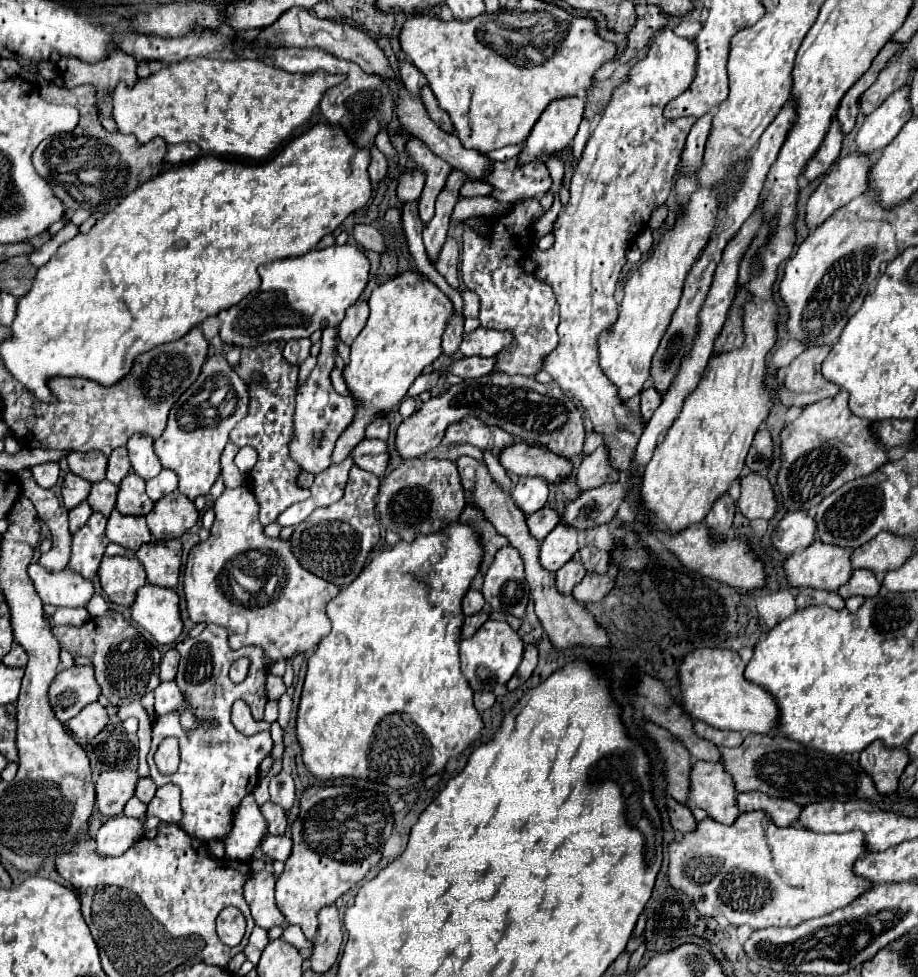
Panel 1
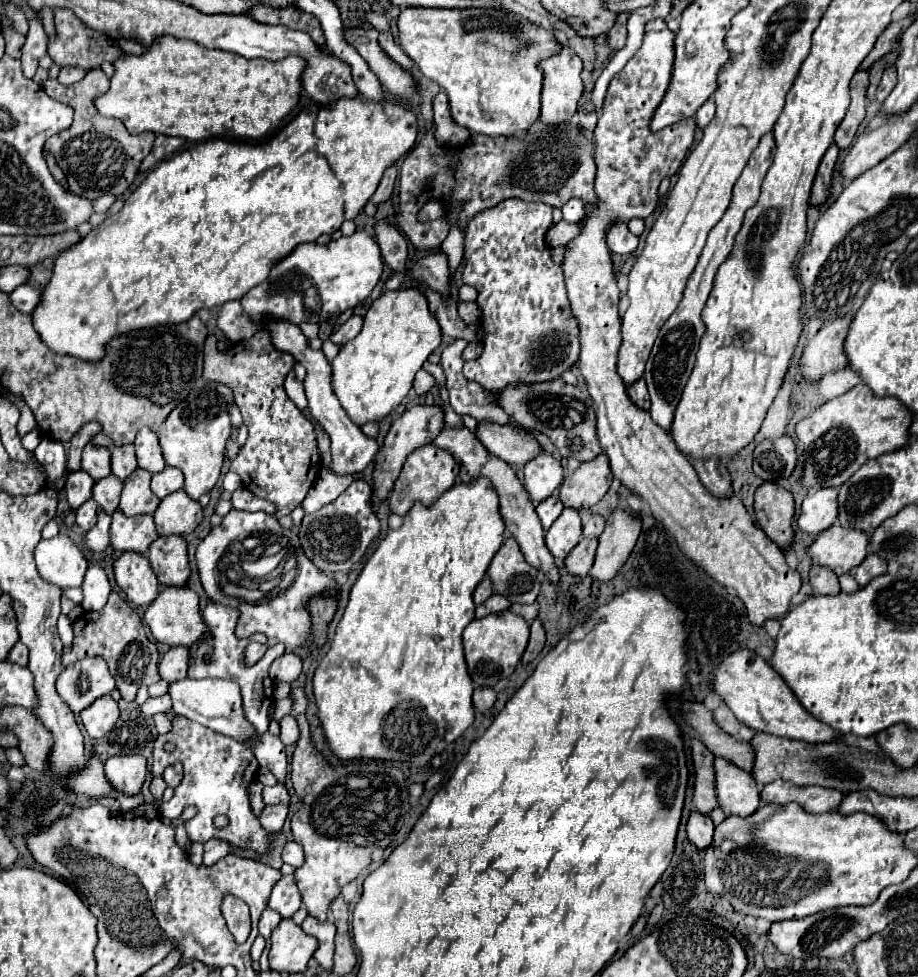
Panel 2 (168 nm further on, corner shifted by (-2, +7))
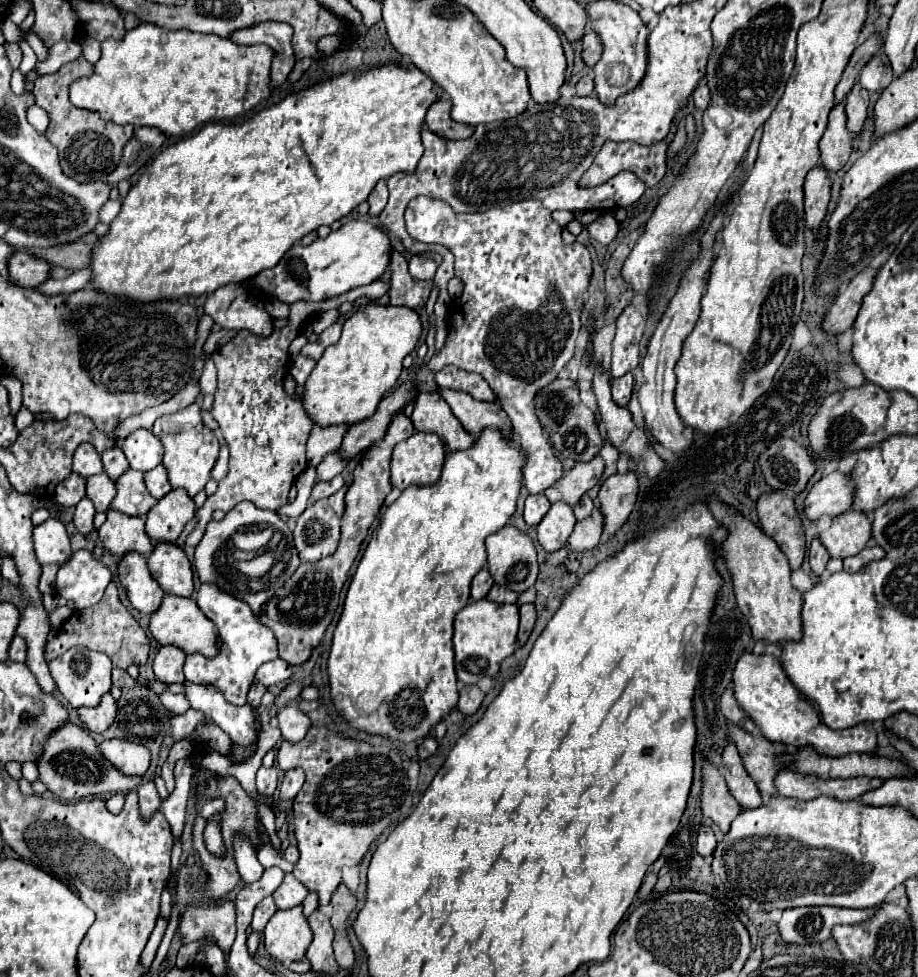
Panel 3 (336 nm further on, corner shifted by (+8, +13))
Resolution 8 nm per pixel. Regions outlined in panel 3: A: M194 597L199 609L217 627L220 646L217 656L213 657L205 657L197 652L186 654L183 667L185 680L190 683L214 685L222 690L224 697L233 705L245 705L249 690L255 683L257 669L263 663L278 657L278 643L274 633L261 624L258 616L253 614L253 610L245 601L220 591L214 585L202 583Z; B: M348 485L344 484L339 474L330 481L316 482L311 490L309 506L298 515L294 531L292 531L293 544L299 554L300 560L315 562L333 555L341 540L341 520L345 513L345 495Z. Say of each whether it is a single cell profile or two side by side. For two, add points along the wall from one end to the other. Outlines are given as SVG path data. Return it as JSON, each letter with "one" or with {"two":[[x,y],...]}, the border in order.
{"A":"one","B":{"two":[[344,484],[331,495],[310,504]]}}

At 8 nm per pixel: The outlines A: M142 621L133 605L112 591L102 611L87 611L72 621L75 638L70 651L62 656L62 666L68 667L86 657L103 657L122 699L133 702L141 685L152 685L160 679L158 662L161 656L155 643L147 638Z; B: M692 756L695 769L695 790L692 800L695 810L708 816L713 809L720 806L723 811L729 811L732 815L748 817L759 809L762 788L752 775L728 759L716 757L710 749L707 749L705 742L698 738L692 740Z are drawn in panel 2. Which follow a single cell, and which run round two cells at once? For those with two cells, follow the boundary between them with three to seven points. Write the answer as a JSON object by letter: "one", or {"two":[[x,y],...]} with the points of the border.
{"A":"one","B":{"two":[[716,757],[713,761],[715,792],[720,805]]}}

